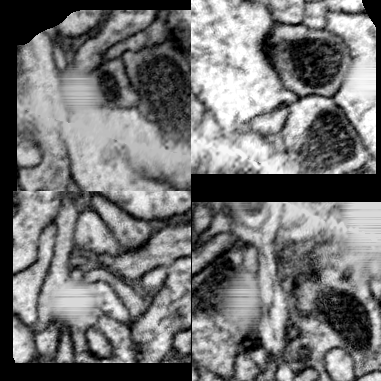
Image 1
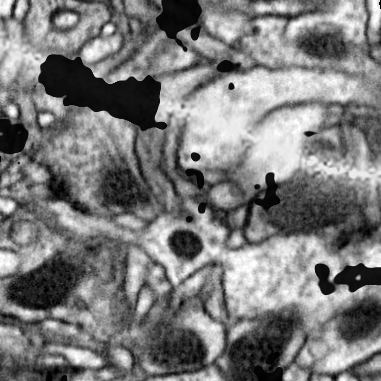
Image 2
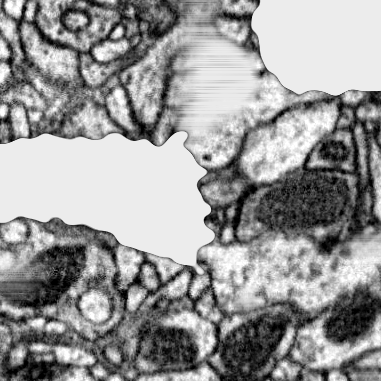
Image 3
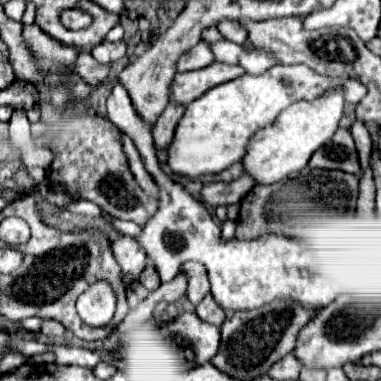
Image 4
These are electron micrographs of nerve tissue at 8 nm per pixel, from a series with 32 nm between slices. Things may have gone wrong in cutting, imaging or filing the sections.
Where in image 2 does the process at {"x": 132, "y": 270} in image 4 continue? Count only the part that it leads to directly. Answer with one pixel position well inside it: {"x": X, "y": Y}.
{"x": 137, "y": 263}

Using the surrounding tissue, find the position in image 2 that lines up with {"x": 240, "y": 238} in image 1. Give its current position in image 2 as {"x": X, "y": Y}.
{"x": 154, "y": 217}

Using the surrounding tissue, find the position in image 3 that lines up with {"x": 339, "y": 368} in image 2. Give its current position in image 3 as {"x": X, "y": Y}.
{"x": 328, "y": 366}

